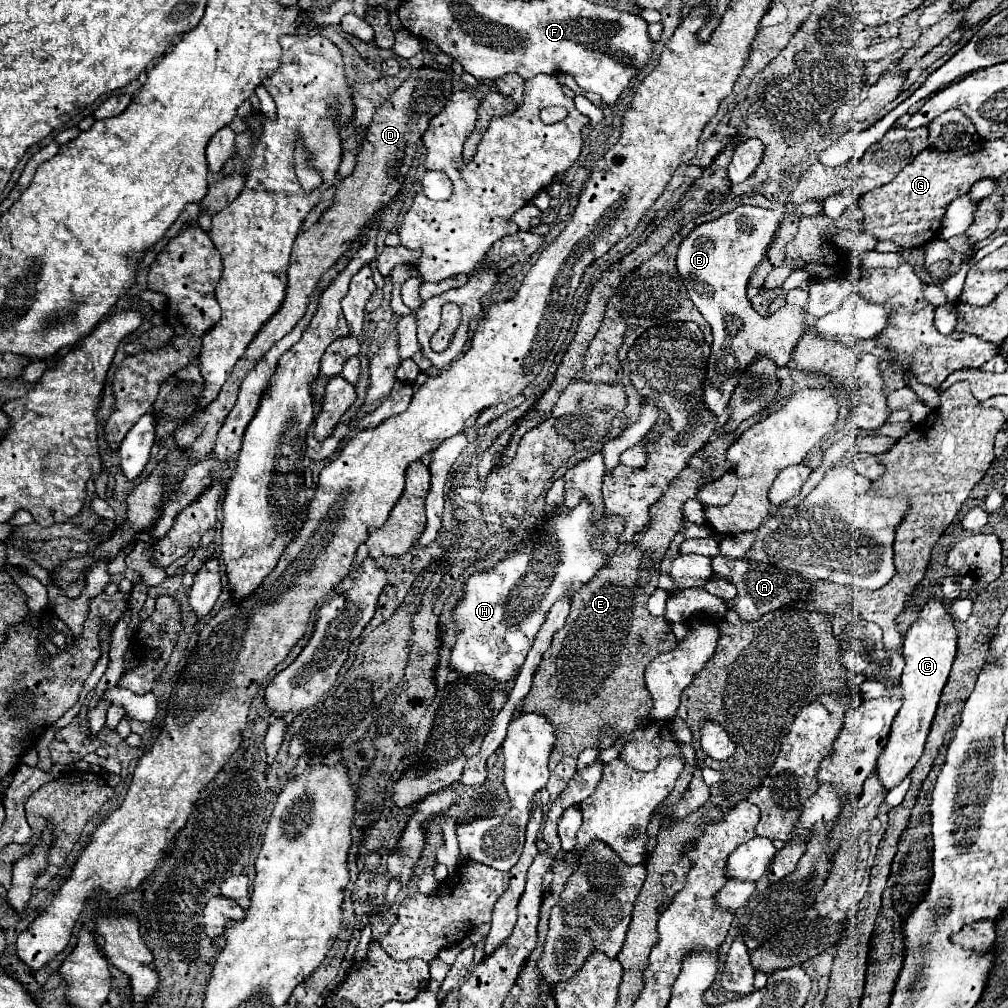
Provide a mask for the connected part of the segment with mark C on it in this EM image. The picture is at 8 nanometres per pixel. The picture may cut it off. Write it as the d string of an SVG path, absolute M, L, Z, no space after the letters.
M929 595L927 603L921 607L915 623L905 633L903 643L903 655L905 655L905 669L901 675L901 687L903 687L903 705L897 713L897 719L893 721L889 743L885 751L881 753L881 759L877 763L877 775L881 783L889 789L905 779L905 775L915 767L919 761L925 739L929 735L931 721L935 717L935 709L943 691L943 685L949 677L953 659L957 651L957 629L953 625L951 613L945 609L943 601L935 595Z

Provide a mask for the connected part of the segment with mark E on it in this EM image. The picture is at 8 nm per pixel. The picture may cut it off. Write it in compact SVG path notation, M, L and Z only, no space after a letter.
M685 467L681 475L677 475L677 479L669 485L665 495L651 507L649 523L639 533L635 533L631 543L621 543L609 563L573 595L567 623L553 635L551 647L545 651L543 661L535 671L533 687L523 701L523 711L537 711L539 715L545 715L557 729L557 743L549 759L551 769L567 755L577 759L579 753L587 747L607 749L615 743L617 737L633 731L641 719L649 717L649 691L645 691L643 681L645 667L661 651L669 651L669 647L675 647L677 639L667 633L665 617L649 615L647 599L657 589L659 565L663 561L663 555L681 529L683 503L697 497L697 489L703 485L703 481L705 479L701 471Z

